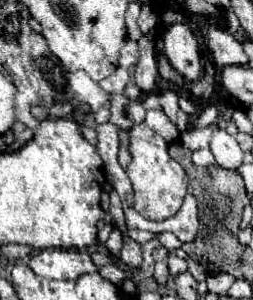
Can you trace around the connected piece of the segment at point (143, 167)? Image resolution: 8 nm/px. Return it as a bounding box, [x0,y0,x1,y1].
[124,124,188,222]

